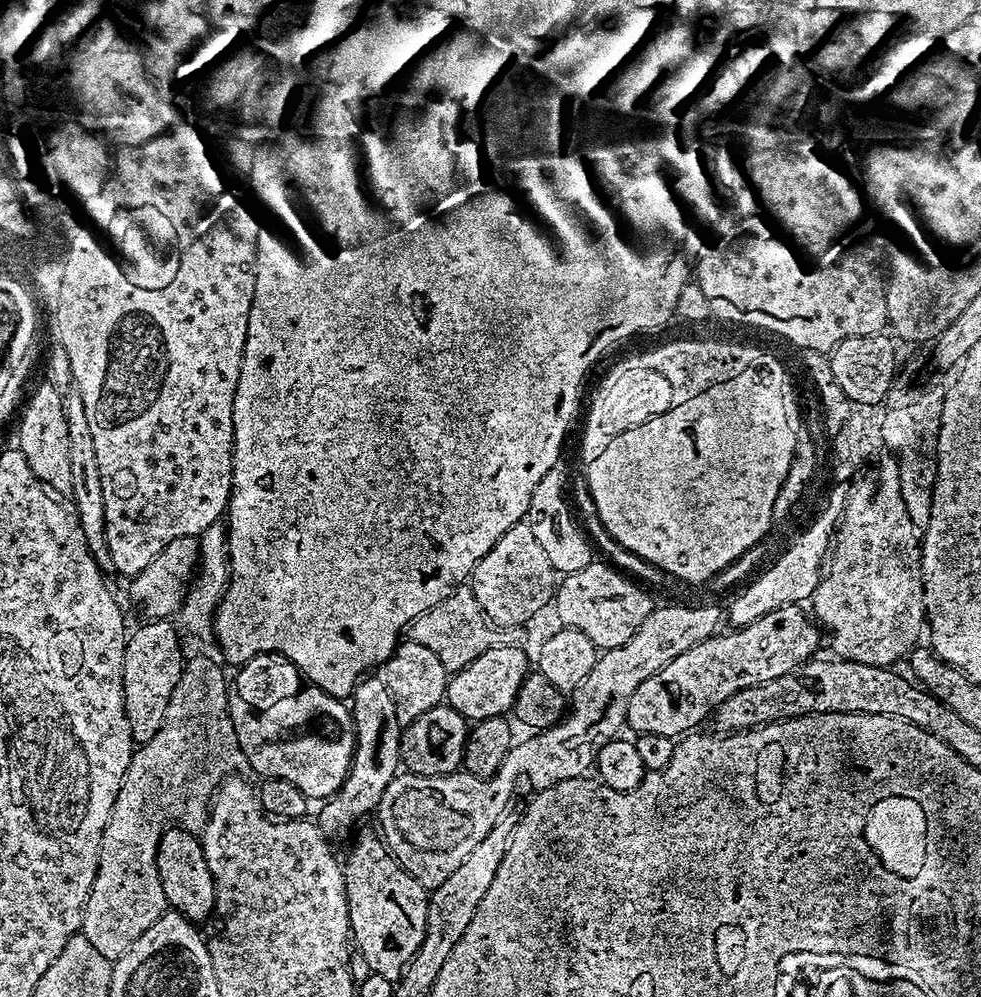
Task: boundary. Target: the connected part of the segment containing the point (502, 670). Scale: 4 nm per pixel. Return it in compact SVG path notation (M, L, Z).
M500 647L488 648L481 656L474 658L474 662L467 664L462 671L449 679L446 693L447 707L461 712L469 722L511 713L520 687L528 677L530 665L527 654L520 648Z

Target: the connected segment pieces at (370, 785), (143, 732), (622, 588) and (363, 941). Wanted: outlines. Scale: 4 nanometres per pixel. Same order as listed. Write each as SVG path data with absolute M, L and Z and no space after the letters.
M369 679L361 683L357 691L350 696L350 719L356 733L356 749L352 752L352 765L348 773L341 779L340 788L336 795L328 799L326 806L322 806L315 813L314 823L316 824L322 841L329 841L334 836L344 836L364 815L375 813L380 805L382 794L386 794L386 786L398 775L402 768L400 759L400 737L402 725L398 722L398 714L394 710L392 695L388 693L388 685L383 679Z
M143 624L129 635L126 648L125 673L123 674L123 708L126 710L128 726L133 741L146 746L156 739L165 715L169 700L173 696L177 682L184 669L182 662L182 641L169 625Z
M593 562L582 570L567 573L557 583L554 597L554 609L559 623L566 628L580 630L594 642L598 650L607 650L630 642L652 613L654 601L632 580L627 580L620 572L607 568L604 564Z
M375 831L364 832L352 844L348 861L343 861L344 885L348 899L348 927L355 951L366 962L369 973L390 981L399 980L405 966L414 958L418 946L422 946L428 921L429 889L420 885L384 846L383 839Z

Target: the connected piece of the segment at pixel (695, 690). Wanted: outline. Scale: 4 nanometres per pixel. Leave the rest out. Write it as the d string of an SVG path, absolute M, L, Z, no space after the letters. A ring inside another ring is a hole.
M791 604L744 628L728 630L725 636L717 634L703 640L686 650L686 654L678 654L674 662L666 662L662 670L650 674L650 678L634 690L628 707L627 727L632 727L633 733L646 736L683 737L699 729L696 727L703 720L707 721L730 694L782 678L782 674L790 674L801 664L808 663L817 655L820 636L821 629L813 623L809 613Z

